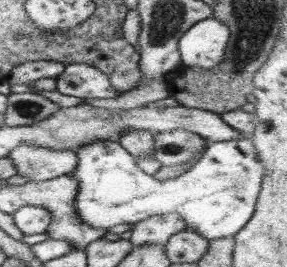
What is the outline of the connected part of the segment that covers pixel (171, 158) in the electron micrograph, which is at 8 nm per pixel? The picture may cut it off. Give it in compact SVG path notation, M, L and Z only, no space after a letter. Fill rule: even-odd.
M175 128L154 135L153 157L162 166L180 166L191 158L201 154L205 148L205 139L189 130Z

